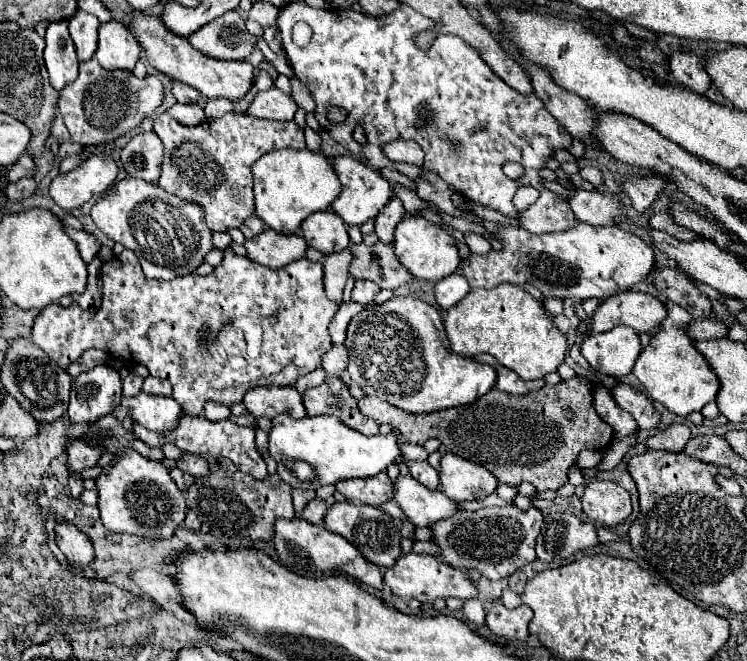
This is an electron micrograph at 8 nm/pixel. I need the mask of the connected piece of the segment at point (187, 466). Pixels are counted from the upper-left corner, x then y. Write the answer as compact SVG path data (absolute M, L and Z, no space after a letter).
M183 454L183 458L177 462L177 466L185 472L189 472L191 476L199 478L199 476L209 476L209 464L203 456L193 456L193 454Z

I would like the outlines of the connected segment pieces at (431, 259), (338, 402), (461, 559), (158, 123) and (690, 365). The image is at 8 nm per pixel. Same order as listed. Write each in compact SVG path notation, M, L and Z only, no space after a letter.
M405 216L395 228L393 246L395 246L395 254L397 254L399 262L415 278L423 278L423 280L429 280L429 282L443 280L445 276L453 274L461 264L455 240L447 234L447 230L443 226L433 224L433 222L425 220L423 216Z
M327 378L321 386L307 388L303 394L303 404L307 410L307 416L317 414L331 414L337 416L345 426L365 434L373 436L379 432L379 424L355 408L355 398L349 394L349 388L343 380Z
M517 506L507 508L481 508L477 512L461 510L449 520L433 524L435 544L441 546L441 560L453 568L477 568L485 578L499 580L511 576L521 566L533 562L535 540L543 524L543 514L537 508L519 510Z
M163 112L155 120L155 132L165 146L159 186L185 200L201 204L213 232L239 228L255 214L251 166L259 160L259 156L275 148L301 150L305 146L303 128L293 120L259 120L237 112L229 112L217 120L205 120L197 126L183 126L173 116Z
M667 302L667 318L661 322L661 330L651 338L651 342L641 350L633 374L645 386L645 390L653 396L653 400L661 402L667 410L679 416L687 416L695 410L701 410L707 402L715 400L721 384L711 370L705 356L695 348L693 338L687 334L687 324L691 322L691 314L675 302Z

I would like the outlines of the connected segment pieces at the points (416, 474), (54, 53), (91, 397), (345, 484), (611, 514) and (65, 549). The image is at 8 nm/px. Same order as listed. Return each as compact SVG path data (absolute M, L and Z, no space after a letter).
M407 462L407 464L411 470L411 476L415 480L419 480L423 486L427 486L431 490L439 488L439 474L429 462Z
M51 22L45 36L45 66L49 70L49 80L55 90L65 88L77 78L77 54L73 40L67 30L67 22Z
M101 364L77 376L71 384L67 416L71 422L97 422L121 402L121 378L117 370Z
M385 472L369 480L341 480L335 486L347 500L357 502L357 504L371 504L371 506L381 506L387 500L391 500L395 494L395 486L391 478L389 478L389 488L387 488Z
M593 480L585 486L583 510L591 520L617 526L631 514L631 498L629 492L615 482Z
M55 522L55 542L73 566L85 570L93 560L91 540L69 522Z

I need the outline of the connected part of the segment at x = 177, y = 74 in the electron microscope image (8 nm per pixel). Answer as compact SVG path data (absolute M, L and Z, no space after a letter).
M133 12L133 28L139 36L139 42L145 50L145 58L147 62L157 68L159 72L167 74L173 80L179 80L187 86L193 86L195 90L199 90L205 98L227 98L227 100L239 100L243 98L255 80L255 68L247 62L247 60L239 60L239 62L221 62L221 60L213 60L201 52L197 52L187 38L181 36L173 36L163 24L161 18L157 16L149 16L149 14L141 14L141 12Z

